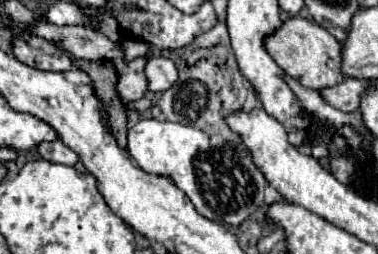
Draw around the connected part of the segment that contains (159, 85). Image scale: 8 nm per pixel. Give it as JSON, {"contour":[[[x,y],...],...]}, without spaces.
{"contour":[[[147,57],[145,77],[149,91],[167,91],[177,81],[177,67],[167,57]]]}

